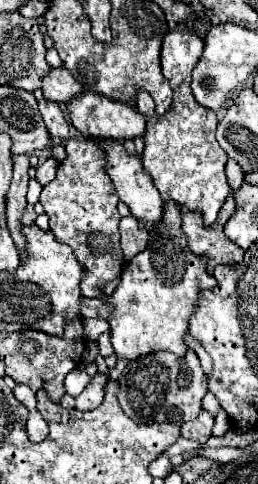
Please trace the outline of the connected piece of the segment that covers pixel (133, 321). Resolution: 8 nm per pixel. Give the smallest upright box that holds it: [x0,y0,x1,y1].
[105,200,215,360]

